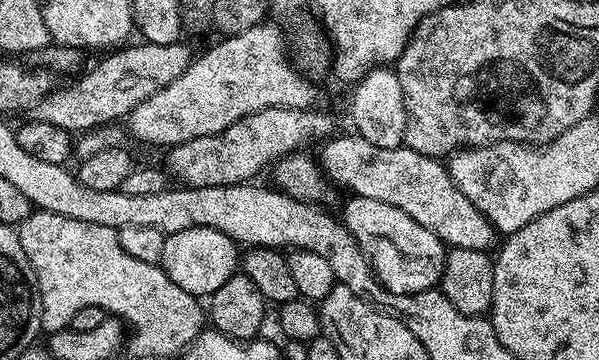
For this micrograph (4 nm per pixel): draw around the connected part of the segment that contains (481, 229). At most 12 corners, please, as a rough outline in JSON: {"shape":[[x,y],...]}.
{"shape":[[353,131],[319,168],[407,211],[446,246],[494,248],[493,225],[438,158]]}

